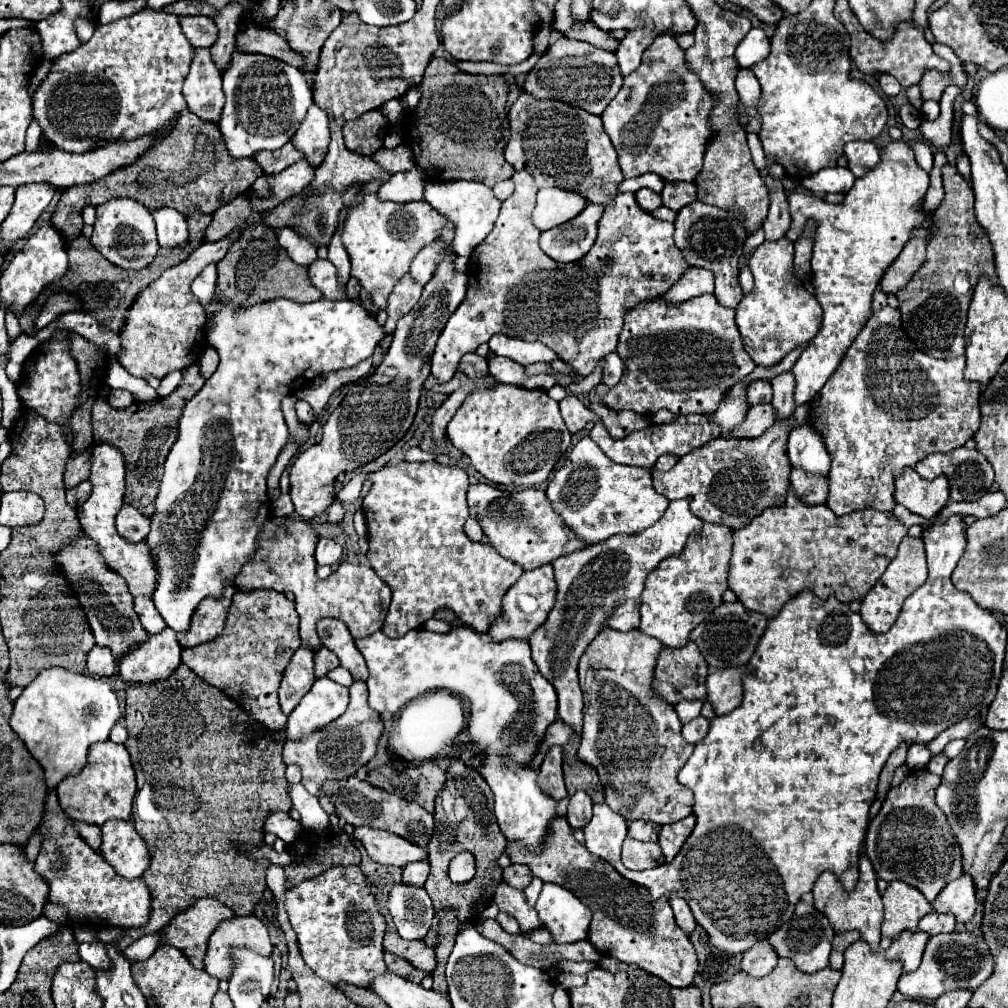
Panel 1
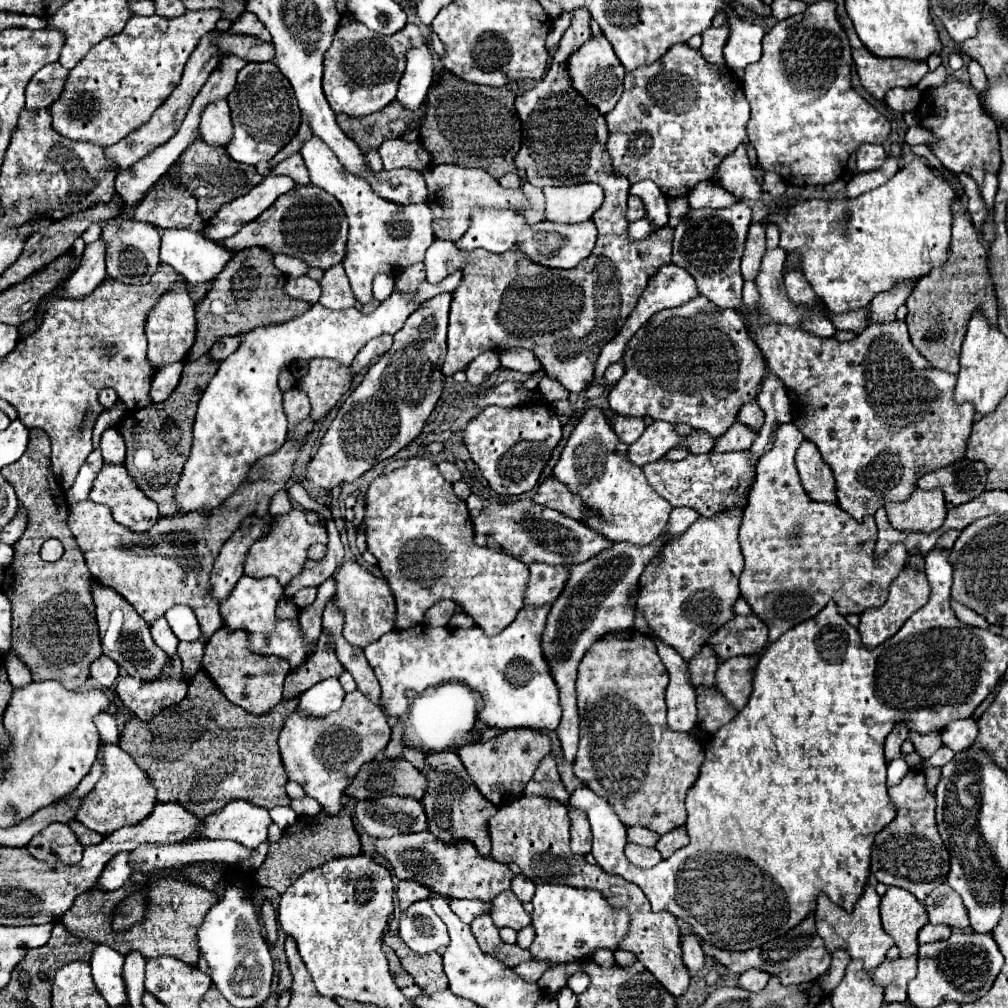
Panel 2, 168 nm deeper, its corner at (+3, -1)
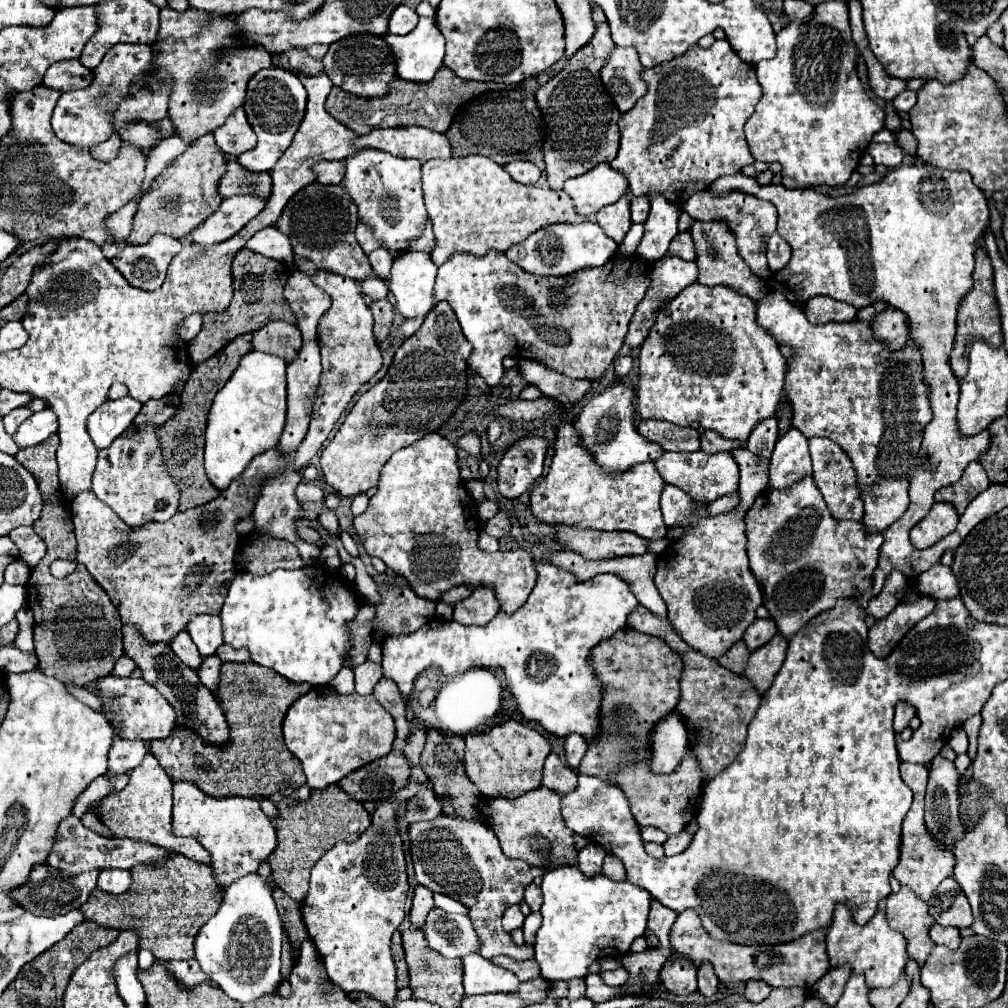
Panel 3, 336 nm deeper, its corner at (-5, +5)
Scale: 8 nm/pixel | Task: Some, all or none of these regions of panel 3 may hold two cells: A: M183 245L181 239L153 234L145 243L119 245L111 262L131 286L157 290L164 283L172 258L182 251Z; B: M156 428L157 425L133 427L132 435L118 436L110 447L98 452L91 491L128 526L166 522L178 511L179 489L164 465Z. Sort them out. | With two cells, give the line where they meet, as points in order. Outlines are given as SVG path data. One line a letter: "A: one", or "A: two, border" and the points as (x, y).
A: one
B: one

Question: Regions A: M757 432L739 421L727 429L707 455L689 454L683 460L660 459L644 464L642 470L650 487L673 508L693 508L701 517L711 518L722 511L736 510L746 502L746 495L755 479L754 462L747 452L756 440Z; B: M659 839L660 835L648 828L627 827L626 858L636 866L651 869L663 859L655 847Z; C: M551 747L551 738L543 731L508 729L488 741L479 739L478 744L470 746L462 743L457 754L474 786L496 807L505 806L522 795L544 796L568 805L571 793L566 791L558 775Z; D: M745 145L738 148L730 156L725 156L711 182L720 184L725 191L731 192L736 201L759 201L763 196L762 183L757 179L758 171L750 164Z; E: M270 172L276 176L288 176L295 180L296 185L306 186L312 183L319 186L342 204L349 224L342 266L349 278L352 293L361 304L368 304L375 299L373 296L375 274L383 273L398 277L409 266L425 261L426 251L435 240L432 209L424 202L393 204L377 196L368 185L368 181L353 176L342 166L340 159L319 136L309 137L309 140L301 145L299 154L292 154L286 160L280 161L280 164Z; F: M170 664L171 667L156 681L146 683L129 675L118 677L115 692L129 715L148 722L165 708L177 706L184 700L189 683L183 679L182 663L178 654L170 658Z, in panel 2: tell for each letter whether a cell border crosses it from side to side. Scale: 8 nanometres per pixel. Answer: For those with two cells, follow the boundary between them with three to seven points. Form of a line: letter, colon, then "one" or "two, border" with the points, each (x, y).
A: two, border (712, 451), (724, 452), (743, 449), (746, 451)
B: two, border (627, 843), (633, 842), (643, 846), (654, 847)
C: two, border (550, 754), (548, 753), (537, 765), (523, 790), (524, 794)
D: one
E: two, border (300, 153), (306, 168), (311, 182)
F: one

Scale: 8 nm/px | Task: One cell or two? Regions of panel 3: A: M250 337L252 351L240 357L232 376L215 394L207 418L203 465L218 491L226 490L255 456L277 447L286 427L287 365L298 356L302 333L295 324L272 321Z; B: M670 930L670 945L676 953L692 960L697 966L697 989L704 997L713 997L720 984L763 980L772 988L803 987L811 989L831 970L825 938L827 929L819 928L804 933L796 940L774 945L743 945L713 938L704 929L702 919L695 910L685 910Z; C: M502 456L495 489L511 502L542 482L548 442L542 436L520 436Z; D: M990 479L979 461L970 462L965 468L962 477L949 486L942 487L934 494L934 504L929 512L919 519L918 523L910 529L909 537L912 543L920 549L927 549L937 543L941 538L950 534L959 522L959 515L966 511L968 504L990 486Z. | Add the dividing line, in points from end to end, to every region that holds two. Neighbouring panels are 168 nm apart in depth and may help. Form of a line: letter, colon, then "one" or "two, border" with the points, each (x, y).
A: two, border (252, 349), (273, 353), (279, 356), (286, 365)
B: two, border (697, 967), (705, 960), (708, 960), (720, 983)
C: one
D: two, border (935, 501), (948, 501), (959, 514)

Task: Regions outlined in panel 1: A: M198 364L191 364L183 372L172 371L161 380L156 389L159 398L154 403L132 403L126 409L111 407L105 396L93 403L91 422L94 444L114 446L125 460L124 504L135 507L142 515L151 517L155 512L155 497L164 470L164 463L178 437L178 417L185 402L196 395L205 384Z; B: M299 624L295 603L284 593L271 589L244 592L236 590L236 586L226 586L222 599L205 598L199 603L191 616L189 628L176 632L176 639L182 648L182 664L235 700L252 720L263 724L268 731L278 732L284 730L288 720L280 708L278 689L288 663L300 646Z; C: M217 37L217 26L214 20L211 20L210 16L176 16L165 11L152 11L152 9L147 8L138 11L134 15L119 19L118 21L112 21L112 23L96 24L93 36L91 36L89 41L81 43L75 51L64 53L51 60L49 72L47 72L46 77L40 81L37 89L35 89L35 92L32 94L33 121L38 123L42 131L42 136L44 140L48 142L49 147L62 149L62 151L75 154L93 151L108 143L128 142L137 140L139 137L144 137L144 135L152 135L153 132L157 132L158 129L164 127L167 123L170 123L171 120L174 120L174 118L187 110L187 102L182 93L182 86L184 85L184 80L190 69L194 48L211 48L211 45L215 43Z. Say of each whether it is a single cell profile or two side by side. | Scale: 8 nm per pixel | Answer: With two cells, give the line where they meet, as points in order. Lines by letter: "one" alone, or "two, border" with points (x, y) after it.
A: two, border (182, 372), (179, 384), (168, 395), (159, 398)
B: two, border (236, 590), (228, 606), (225, 623), (221, 632), (214, 639), (182, 649)
C: two, border (178, 16), (180, 29), (194, 47)

